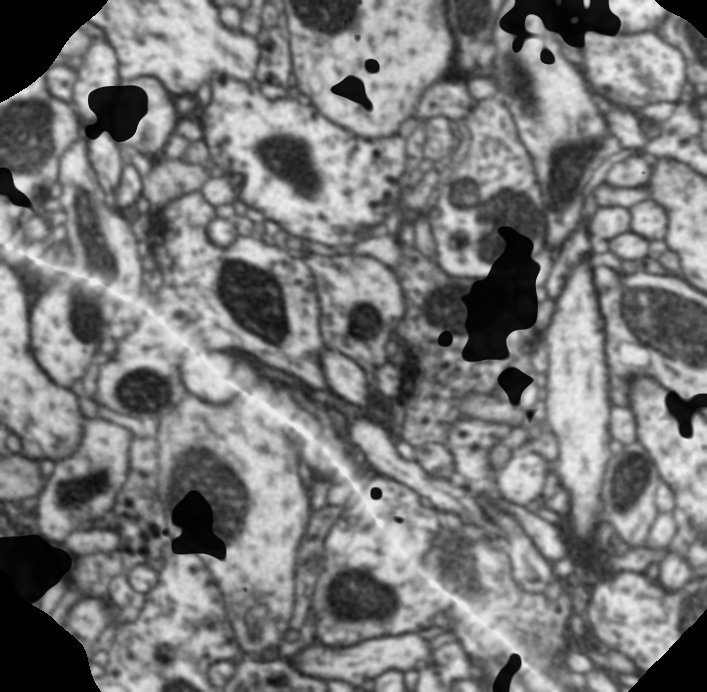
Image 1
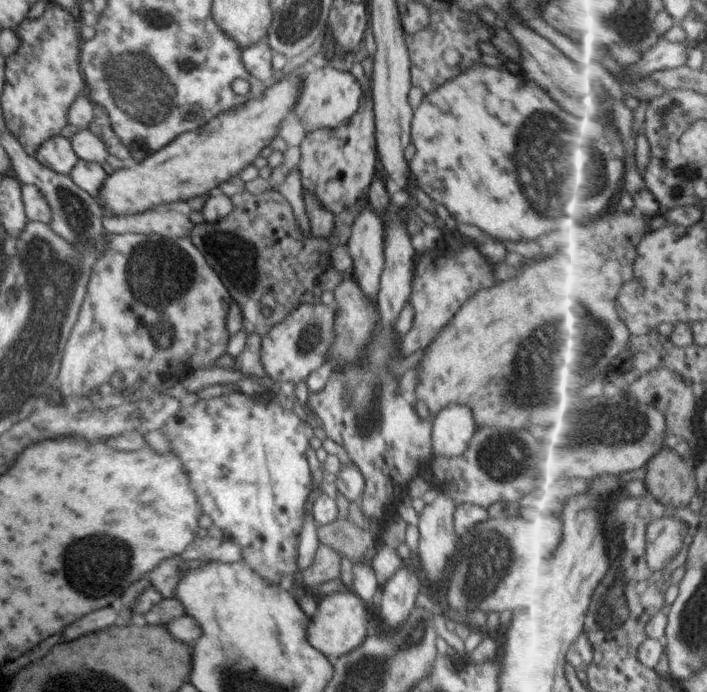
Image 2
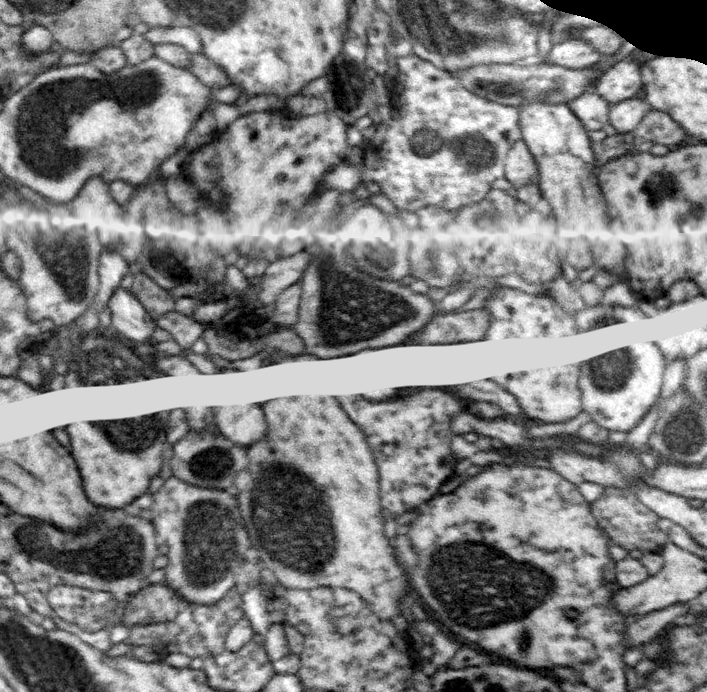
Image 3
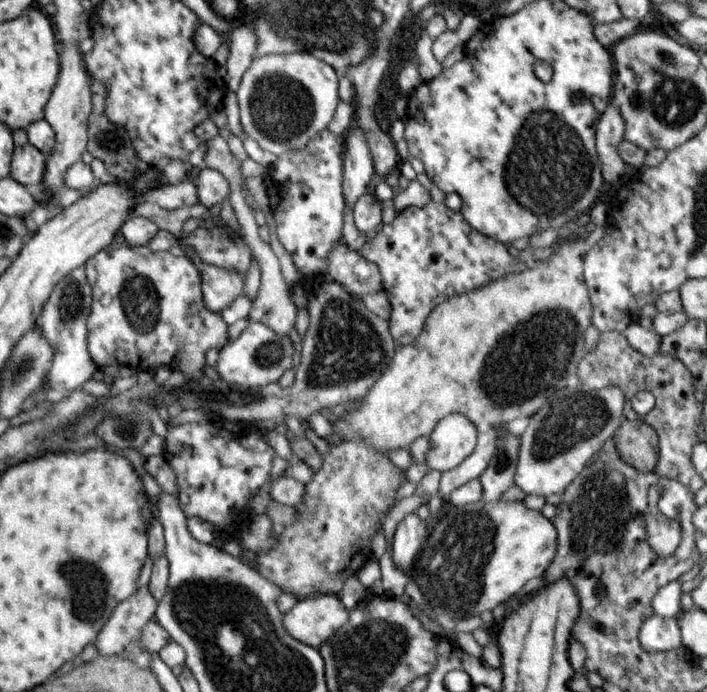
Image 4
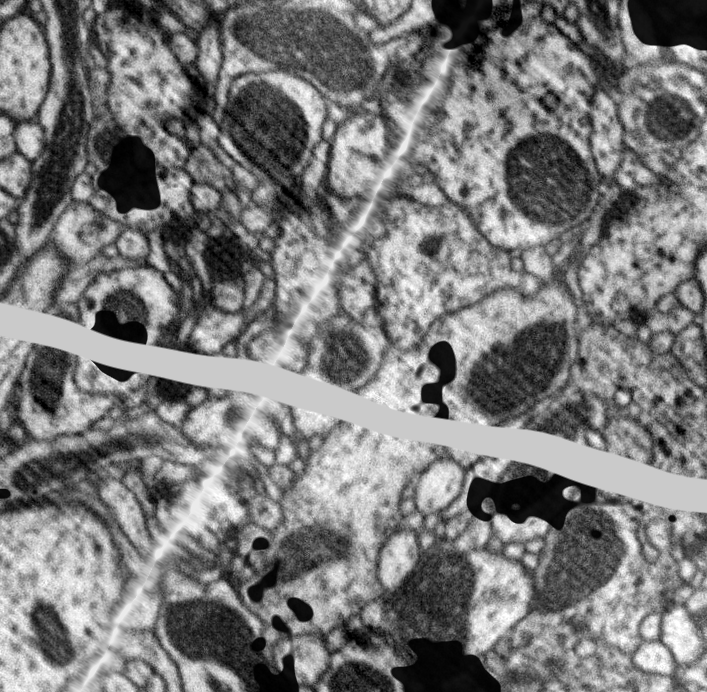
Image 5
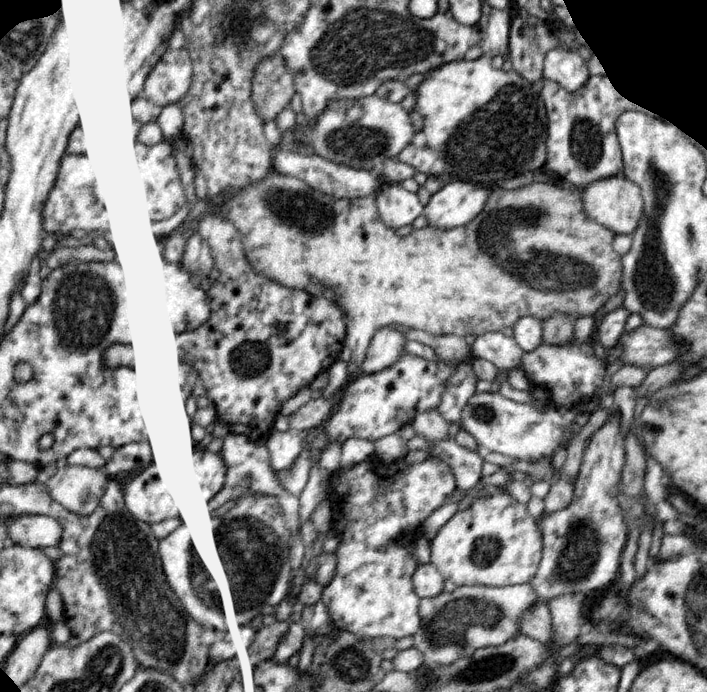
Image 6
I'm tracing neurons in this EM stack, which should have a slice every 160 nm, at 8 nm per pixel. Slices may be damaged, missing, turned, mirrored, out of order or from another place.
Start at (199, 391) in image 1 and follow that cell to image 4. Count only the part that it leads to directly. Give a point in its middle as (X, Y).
(455, 439)

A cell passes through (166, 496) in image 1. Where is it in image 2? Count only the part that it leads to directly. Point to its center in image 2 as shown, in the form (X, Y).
(526, 349)

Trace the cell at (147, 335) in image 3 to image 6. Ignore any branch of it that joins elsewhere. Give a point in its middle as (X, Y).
(454, 204)

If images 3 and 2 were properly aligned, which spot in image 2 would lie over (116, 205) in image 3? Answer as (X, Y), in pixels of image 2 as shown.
(311, 606)

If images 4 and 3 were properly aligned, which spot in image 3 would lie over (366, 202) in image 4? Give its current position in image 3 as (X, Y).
(491, 406)

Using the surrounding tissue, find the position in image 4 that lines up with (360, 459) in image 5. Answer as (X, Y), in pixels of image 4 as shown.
(363, 421)

